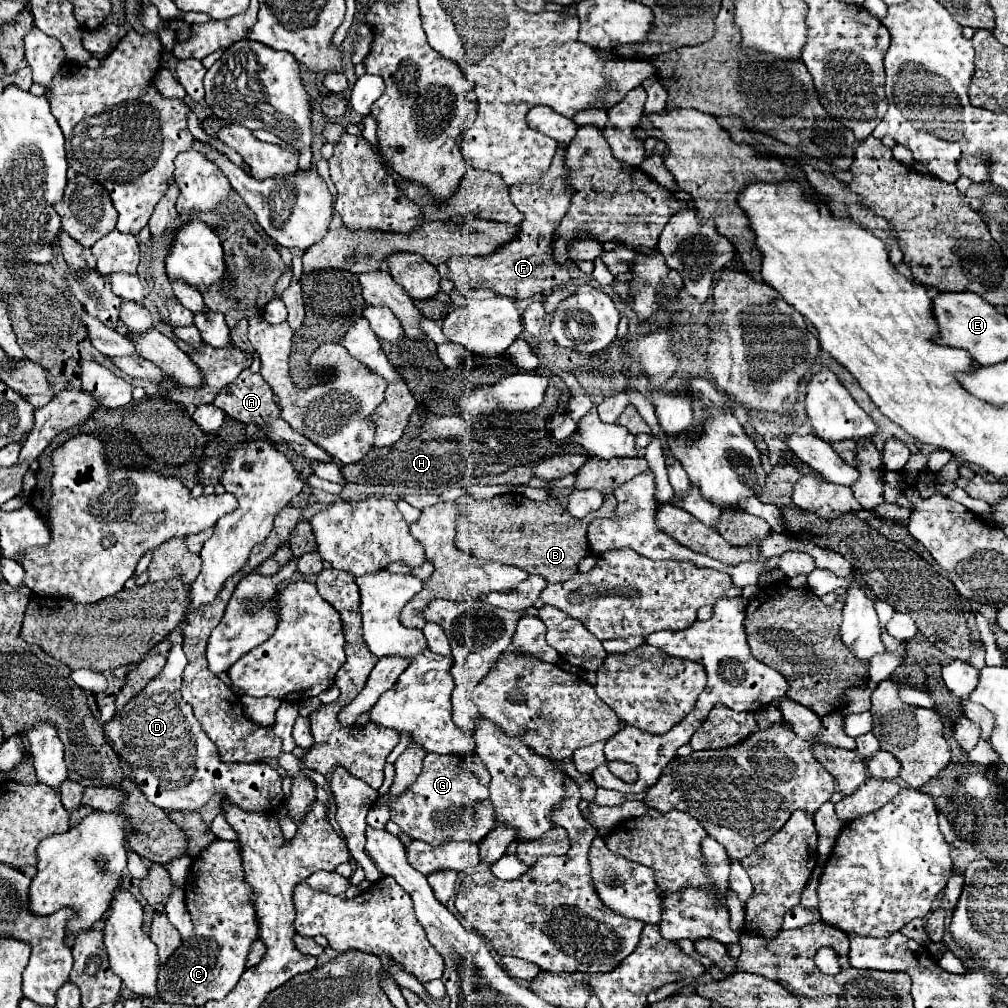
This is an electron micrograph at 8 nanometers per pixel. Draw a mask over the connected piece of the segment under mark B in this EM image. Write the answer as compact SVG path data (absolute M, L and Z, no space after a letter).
M463 494L455 502L463 510L463 514L459 518L459 526L457 526L457 546L477 558L513 564L513 566L525 570L527 574L539 574L549 584L557 584L557 582L565 582L565 580L573 578L579 572L577 570L579 560L583 556L591 554L585 520L573 522L571 514L567 514L567 510L555 498L549 498L547 502L537 502L537 500L529 500L523 494L507 494L507 496L495 496L491 500L475 500L475 498Z

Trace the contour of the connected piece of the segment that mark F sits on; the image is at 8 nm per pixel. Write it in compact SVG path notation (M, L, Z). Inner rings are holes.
M559 148L551 168L537 182L509 186L511 202L525 216L515 238L485 256L453 256L447 260L445 278L451 280L465 298L469 298L475 288L491 288L501 296L525 300L569 282L569 272L559 266L551 254L553 226L557 226L569 206L569 186L565 186L565 174L569 174L569 170L565 170L565 150Z

